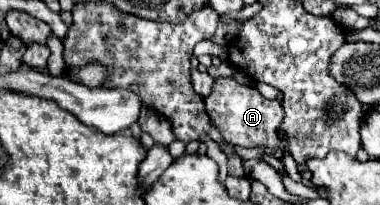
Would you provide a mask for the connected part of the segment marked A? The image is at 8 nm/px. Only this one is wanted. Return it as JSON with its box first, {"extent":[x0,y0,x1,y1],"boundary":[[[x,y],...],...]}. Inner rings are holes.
{"extent":[204,78,288,154],"boundary":[[[218,78],[214,82],[210,96],[204,98],[204,104],[206,104],[208,116],[212,116],[216,128],[220,130],[222,138],[228,144],[238,144],[238,146],[246,146],[246,148],[260,146],[266,150],[266,154],[272,154],[274,148],[280,148],[284,154],[288,152],[280,144],[278,134],[276,134],[276,130],[284,118],[282,104],[278,100],[266,100],[258,90],[242,86],[234,78]]]}

